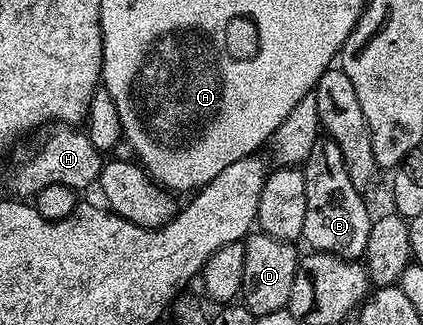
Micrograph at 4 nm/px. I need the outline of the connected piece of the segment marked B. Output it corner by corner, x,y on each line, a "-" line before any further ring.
321,134
317,138
317,142
313,142
313,150
309,150
309,158
302,164
303,177
305,178
305,226
303,227
302,243
307,243
308,249
316,252
332,252
335,256
343,256
346,260
358,261
360,257
366,253
367,243
369,242
369,230
371,229
371,221
373,212
367,209
364,193
357,190
357,186
353,186
353,182
349,179
349,170
345,170
345,158
341,154
341,146
337,146
337,142
332,136

